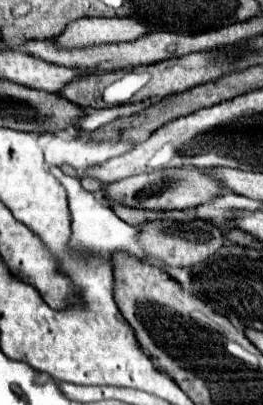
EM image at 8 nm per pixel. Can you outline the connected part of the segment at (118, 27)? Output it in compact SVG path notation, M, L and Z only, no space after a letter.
M83 17L67 25L57 43L61 47L87 47L107 41L131 41L145 35L145 27L135 19L119 17Z

